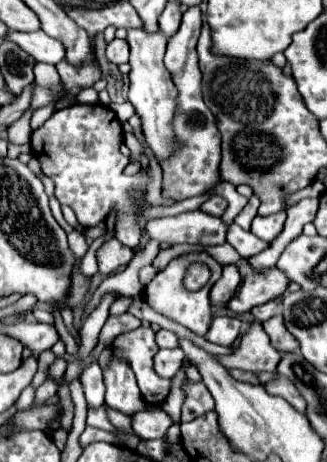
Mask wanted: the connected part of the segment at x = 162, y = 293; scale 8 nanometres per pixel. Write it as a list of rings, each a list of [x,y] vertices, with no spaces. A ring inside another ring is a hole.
[[[193,252],[193,254],[185,254],[183,258],[175,258],[167,264],[167,268],[163,268],[153,280],[151,284],[145,288],[145,298],[149,302],[149,306],[153,310],[157,310],[159,314],[167,316],[167,318],[173,318],[175,322],[183,324],[185,328],[189,328],[191,332],[195,332],[197,336],[205,336],[207,328],[209,328],[209,322],[211,322],[211,302],[209,302],[209,290],[215,282],[215,278],[221,276],[221,266],[207,254],[207,252]],[[195,262],[201,262],[201,264],[207,264],[209,270],[211,270],[211,278],[209,282],[197,290],[197,292],[189,292],[185,286],[183,286],[183,278],[185,278],[185,272],[189,268],[189,264],[195,264]]]

